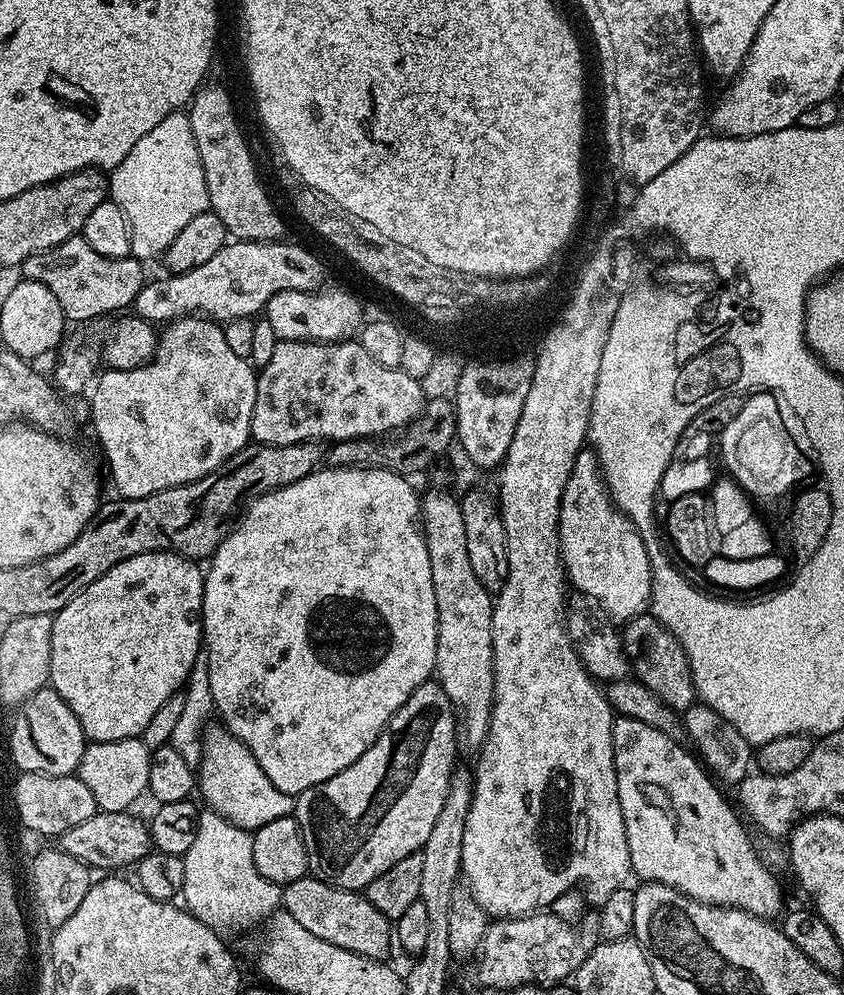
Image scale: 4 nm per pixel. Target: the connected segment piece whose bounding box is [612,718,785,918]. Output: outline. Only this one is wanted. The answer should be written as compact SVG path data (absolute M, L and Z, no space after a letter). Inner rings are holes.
M613 719L612 745L616 759L618 802L622 806L626 846L630 850L633 873L649 884L677 888L682 895L698 902L740 908L743 912L765 918L779 917L785 904L784 892L776 881L779 880L777 873L760 861L753 837L748 837L744 829L741 813L728 805L727 798L716 789L717 781L709 775L705 765L687 747L684 749L681 741L637 720Z

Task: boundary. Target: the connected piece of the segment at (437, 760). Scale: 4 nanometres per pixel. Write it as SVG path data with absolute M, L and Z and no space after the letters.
M430 678L422 686L418 686L418 690L414 690L414 694L410 694L410 698L406 698L404 705L393 714L380 737L368 747L366 754L362 754L362 758L358 758L353 764L346 766L346 770L334 774L334 778L330 778L318 786L310 786L310 790L302 790L300 795L295 797L294 815L302 830L302 838L306 842L309 873L317 880L325 880L327 884L332 884L336 888L364 890L368 884L379 875L384 874L396 862L401 862L407 855L420 851L424 847L426 838L430 838L430 830L433 829L434 822L437 821L438 814L441 813L442 806L446 803L446 796L450 790L450 778L458 767L456 740L458 744L458 717L452 707L452 700L446 694L446 690L442 690L440 683Z

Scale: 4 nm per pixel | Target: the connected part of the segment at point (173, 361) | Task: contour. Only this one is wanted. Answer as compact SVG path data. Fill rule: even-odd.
M181 316L169 323L159 333L156 341L156 353L147 364L134 370L114 370L108 368L99 373L92 392L92 428L96 431L96 440L108 459L108 472L112 475L112 484L116 487L115 495L125 500L146 498L150 494L158 494L162 490L170 490L174 486L182 486L194 482L198 478L208 476L228 463L228 459L236 452L248 447L252 434L252 415L254 402L257 401L257 373L245 357L234 354L224 337L224 329L217 321L203 316Z

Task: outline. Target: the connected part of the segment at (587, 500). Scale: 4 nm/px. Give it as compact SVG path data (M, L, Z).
M581 450L574 458L570 478L566 478L566 486L562 490L558 534L564 575L567 583L576 587L575 591L579 595L594 600L596 605L616 622L627 622L649 611L652 603L652 563L648 557L649 545L644 544L645 537L637 530L636 523L612 501L612 493L604 483L600 460L595 451Z

